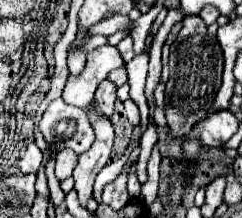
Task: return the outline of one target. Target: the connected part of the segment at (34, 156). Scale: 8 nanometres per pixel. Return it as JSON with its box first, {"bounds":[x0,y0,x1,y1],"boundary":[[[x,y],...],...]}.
{"bounds":[20,143,42,173],"boundary":[[[30,143],[28,147],[26,147],[26,153],[22,155],[22,159],[20,159],[20,169],[22,169],[22,173],[36,173],[38,169],[40,169],[40,163],[42,163],[42,151],[38,149],[38,145],[36,143]]]}

